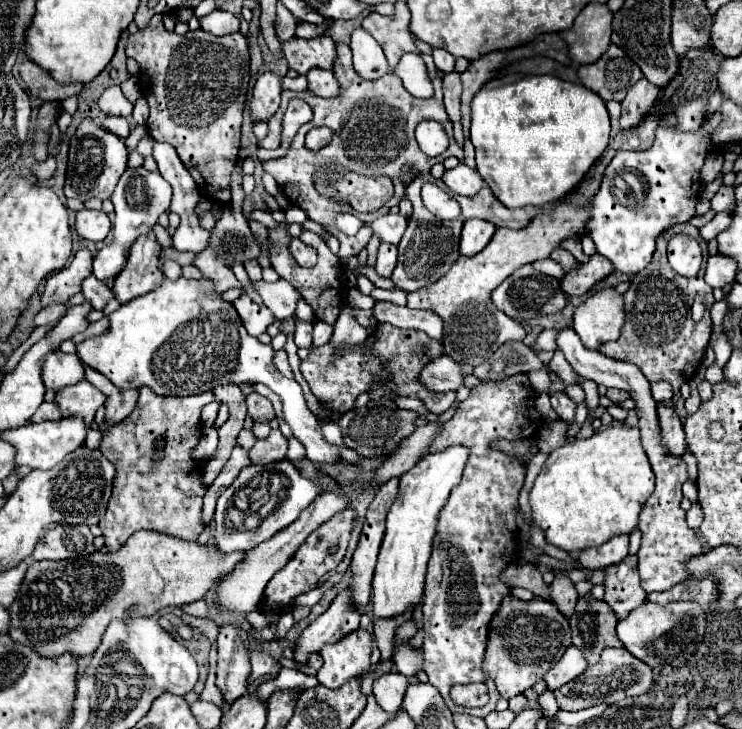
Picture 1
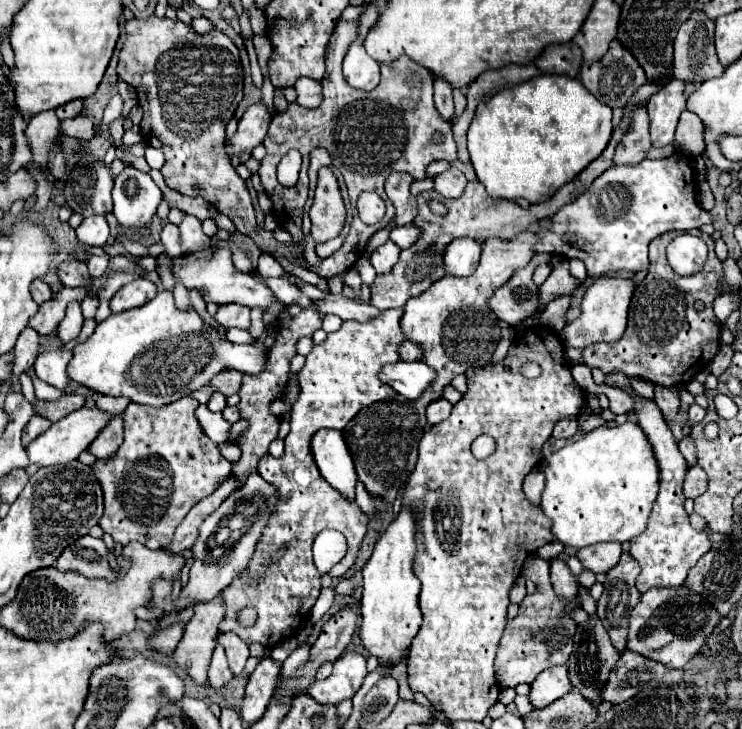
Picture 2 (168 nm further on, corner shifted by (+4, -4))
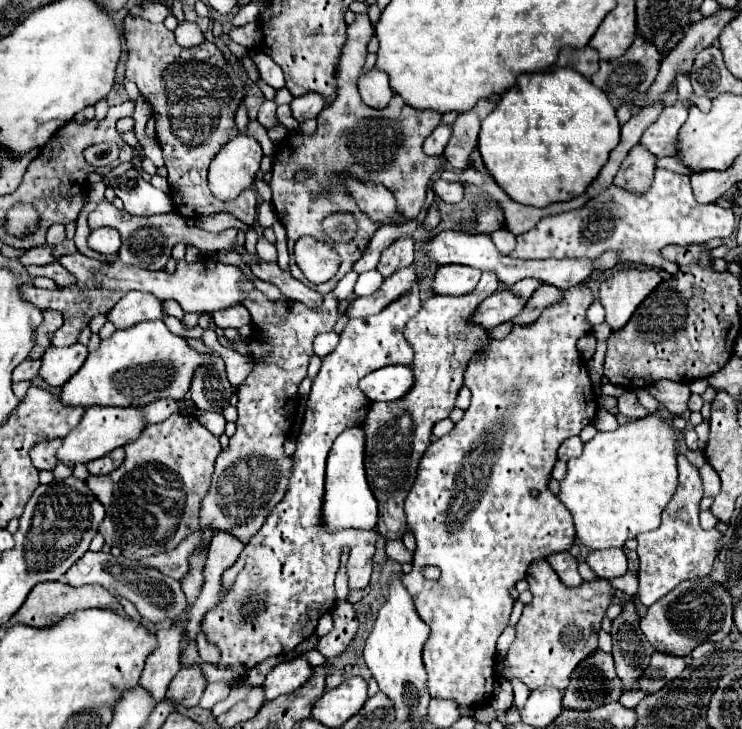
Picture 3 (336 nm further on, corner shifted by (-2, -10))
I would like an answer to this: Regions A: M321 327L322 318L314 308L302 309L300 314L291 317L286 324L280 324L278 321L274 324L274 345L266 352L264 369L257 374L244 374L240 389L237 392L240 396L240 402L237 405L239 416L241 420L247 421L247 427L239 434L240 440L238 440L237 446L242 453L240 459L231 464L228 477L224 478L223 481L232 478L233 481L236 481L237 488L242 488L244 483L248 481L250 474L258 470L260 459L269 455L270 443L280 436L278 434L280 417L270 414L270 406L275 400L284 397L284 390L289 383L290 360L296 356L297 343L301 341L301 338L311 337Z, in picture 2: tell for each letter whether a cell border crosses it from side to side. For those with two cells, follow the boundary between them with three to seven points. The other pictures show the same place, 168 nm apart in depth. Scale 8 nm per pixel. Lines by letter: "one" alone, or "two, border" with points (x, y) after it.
A: one

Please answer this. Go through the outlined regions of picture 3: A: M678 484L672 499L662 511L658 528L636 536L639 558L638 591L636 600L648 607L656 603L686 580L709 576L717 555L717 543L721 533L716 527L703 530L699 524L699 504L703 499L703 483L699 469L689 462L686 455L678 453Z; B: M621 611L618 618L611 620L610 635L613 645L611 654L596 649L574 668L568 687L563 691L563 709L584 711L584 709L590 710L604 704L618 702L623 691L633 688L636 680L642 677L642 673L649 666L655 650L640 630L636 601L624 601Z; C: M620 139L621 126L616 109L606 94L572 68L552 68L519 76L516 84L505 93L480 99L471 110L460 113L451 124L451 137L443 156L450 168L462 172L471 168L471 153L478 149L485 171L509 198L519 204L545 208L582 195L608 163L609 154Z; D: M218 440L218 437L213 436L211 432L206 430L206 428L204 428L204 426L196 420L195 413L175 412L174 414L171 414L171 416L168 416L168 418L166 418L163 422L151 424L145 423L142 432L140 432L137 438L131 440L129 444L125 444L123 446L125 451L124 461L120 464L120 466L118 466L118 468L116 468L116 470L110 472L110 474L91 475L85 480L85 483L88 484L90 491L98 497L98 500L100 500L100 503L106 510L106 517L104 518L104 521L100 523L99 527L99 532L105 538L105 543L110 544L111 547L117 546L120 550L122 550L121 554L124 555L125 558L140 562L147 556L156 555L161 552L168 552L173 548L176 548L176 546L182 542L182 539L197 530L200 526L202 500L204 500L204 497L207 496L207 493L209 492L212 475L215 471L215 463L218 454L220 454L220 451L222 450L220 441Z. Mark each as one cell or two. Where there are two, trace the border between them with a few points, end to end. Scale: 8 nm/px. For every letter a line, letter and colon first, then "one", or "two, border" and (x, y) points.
A: one
B: two, border (611, 654), (615, 672), (625, 689)
C: two, border (501, 94), (494, 107), (481, 121), (477, 133), (477, 148)
D: one

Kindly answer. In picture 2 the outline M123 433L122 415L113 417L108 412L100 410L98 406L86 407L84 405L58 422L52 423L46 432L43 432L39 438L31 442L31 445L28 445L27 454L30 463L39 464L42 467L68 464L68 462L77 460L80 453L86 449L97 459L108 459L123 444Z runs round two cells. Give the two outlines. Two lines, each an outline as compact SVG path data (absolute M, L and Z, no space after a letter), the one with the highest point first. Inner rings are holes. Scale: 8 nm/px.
M82 406L58 422L52 423L46 432L43 432L39 438L31 442L31 445L28 445L27 454L30 463L45 467L55 464L68 464L68 462L77 460L80 453L90 447L90 444L99 436L105 425L108 425L112 417L108 412L100 410L98 406Z
M115 415L108 425L105 425L99 436L94 439L94 442L90 444L88 452L100 460L112 457L123 444L123 433L122 415Z

